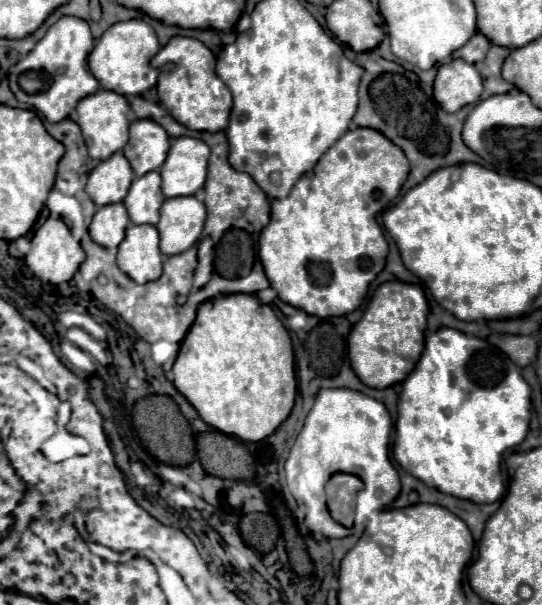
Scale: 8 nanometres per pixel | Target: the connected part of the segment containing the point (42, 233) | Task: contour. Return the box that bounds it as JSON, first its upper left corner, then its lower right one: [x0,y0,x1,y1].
[26,218,84,284]

